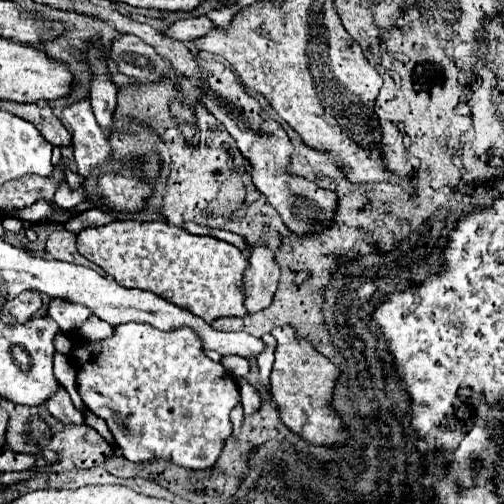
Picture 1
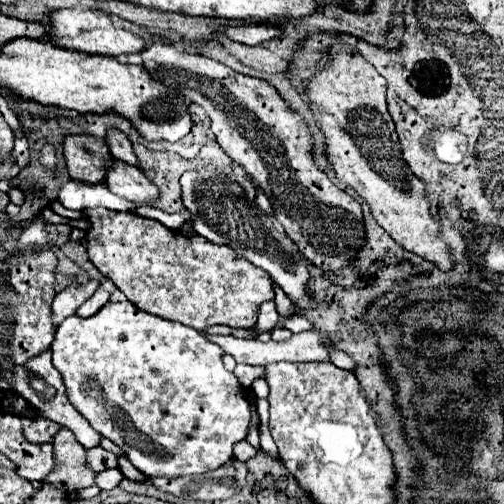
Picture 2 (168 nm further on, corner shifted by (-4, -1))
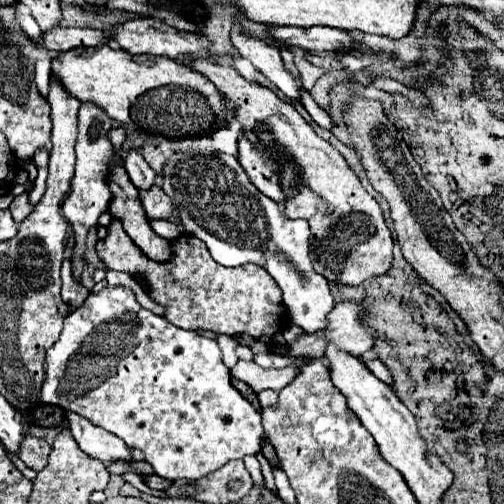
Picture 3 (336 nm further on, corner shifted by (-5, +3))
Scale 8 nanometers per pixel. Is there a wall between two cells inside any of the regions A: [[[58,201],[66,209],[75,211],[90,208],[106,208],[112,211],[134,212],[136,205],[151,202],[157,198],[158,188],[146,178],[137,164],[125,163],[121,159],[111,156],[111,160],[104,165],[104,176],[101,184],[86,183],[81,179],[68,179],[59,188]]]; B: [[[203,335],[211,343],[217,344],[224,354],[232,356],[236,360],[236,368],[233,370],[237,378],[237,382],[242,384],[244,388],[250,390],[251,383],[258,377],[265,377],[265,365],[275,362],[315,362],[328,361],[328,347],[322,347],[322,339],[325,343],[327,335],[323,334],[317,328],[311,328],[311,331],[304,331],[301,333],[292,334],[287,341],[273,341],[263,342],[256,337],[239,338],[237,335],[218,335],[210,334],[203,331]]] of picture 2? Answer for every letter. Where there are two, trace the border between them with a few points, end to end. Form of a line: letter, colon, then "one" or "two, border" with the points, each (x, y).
A: two, border (100, 184), (107, 190), (136, 204)
B: two, border (236, 364), (244, 363), (264, 366)

